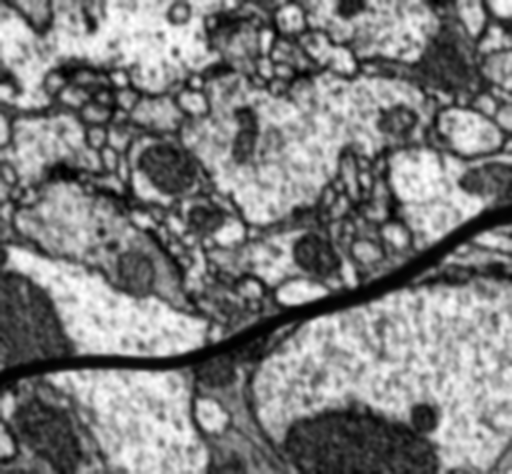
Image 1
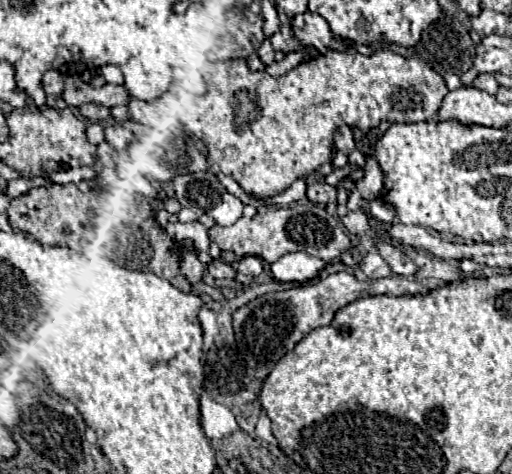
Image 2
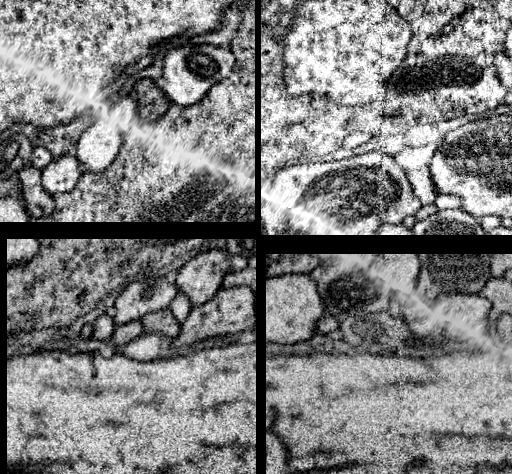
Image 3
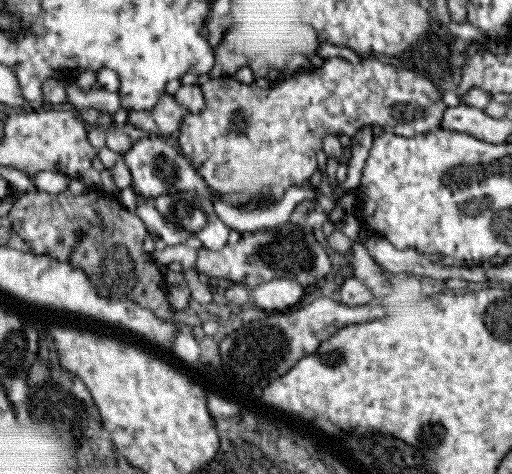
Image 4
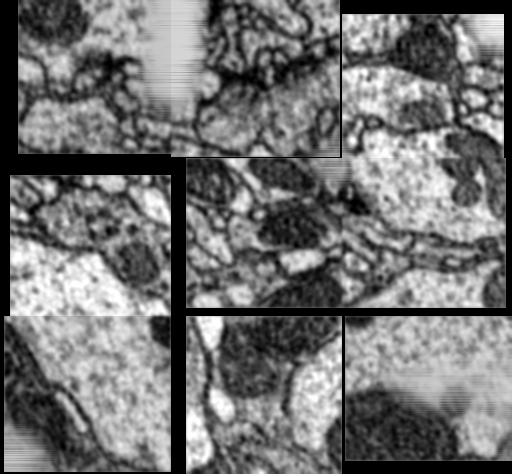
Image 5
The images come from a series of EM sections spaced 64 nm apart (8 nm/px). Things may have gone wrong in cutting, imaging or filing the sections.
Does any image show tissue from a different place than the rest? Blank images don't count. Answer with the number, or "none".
3

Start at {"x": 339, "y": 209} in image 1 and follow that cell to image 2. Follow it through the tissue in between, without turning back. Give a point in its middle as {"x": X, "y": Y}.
{"x": 319, "y": 193}

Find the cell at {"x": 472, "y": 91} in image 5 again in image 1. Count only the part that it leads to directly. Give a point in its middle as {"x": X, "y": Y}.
{"x": 486, "y": 102}

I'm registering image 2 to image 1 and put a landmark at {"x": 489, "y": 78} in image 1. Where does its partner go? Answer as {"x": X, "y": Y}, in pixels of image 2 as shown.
{"x": 489, "y": 61}

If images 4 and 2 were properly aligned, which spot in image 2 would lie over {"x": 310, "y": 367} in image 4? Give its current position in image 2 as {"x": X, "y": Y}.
{"x": 327, "y": 336}

